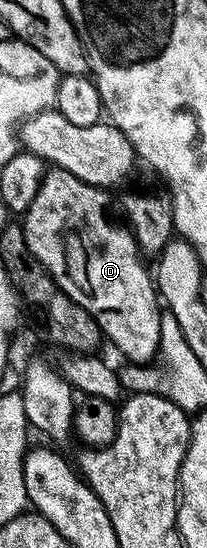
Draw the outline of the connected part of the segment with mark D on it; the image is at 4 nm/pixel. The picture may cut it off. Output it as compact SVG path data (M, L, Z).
M51 167L42 180L36 198L32 198L32 206L24 213L22 233L28 242L28 250L57 282L59 289L73 303L82 305L91 317L99 316L102 319L103 326L110 328L106 332L107 338L132 363L146 364L154 355L159 355L160 330L157 326L130 327L134 324L134 315L142 308L142 295L145 294L146 287L149 284L151 287L152 272L142 265L143 257L135 245L133 235L125 227L113 228L106 221L106 196L103 189L85 184L64 169Z

